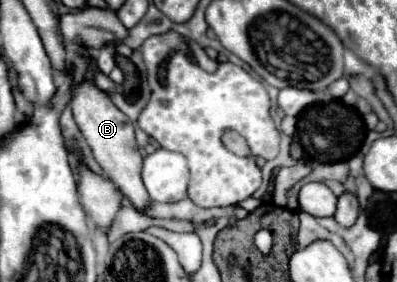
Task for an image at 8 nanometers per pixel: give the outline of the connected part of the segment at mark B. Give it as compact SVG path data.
M83 79L81 83L77 83L73 87L69 107L73 109L75 123L81 131L81 135L85 137L87 145L91 147L93 157L101 165L101 169L115 181L115 185L119 185L119 189L123 189L123 195L127 199L131 199L131 203L135 207L145 207L149 203L149 195L147 195L143 181L141 181L141 161L143 161L143 157L139 155L139 147L135 143L135 133L133 133L133 123L129 121L129 117L123 115L113 105L109 95L105 91L101 91L89 79Z

